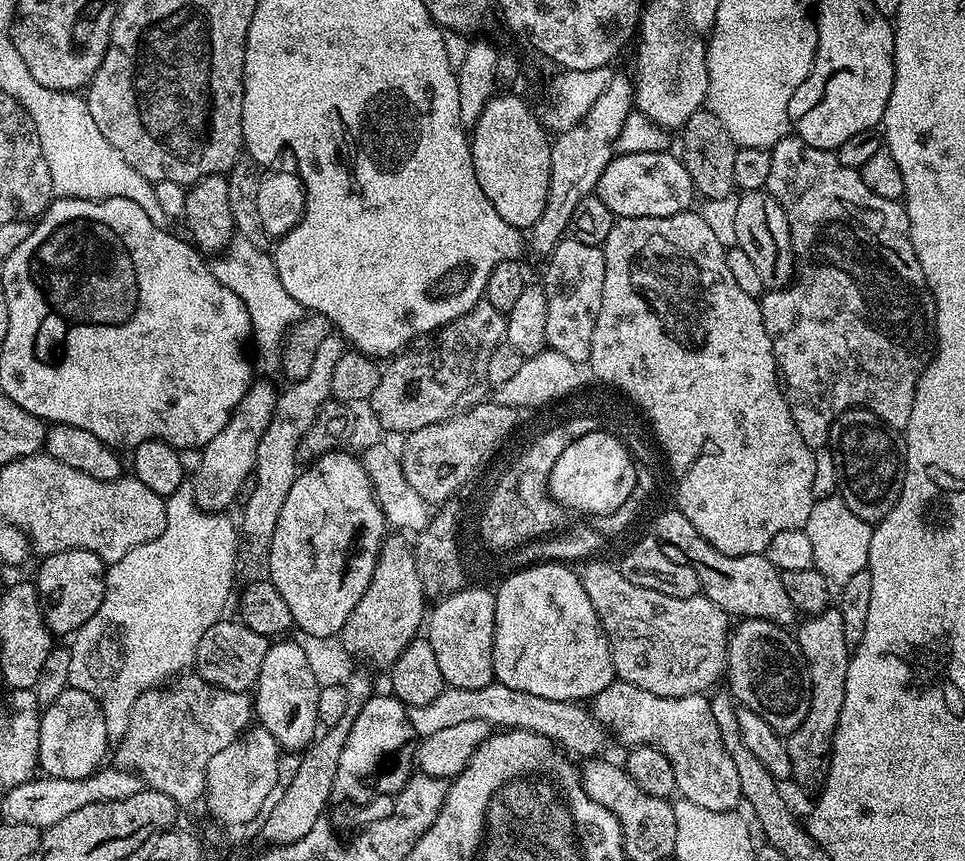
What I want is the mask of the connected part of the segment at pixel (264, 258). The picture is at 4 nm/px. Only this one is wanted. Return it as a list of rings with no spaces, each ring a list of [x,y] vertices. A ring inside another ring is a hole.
[[[243,238],[233,239],[232,243],[227,245],[226,253],[228,257],[220,260],[217,264],[211,265],[212,272],[246,306],[250,314],[252,331],[254,333],[254,344],[261,348],[266,355],[275,357],[279,353],[287,331],[301,319],[302,309],[290,294],[286,294],[286,286],[282,286],[282,278],[278,278],[275,259],[271,255],[267,256],[264,248],[254,246],[250,241]]]

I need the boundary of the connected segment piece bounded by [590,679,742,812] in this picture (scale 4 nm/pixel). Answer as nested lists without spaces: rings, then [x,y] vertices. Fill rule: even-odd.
[[[617,679],[591,698],[590,711],[605,733],[613,732],[621,745],[649,744],[662,750],[662,754],[670,758],[670,766],[674,766],[676,792],[683,799],[719,812],[739,809],[742,797],[738,770],[722,742],[718,722],[714,722],[712,701],[707,695],[668,698]]]

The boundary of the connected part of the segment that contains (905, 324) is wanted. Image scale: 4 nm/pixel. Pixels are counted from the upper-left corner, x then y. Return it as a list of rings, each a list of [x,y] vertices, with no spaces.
[[[795,134],[784,137],[772,149],[770,158],[770,178],[767,192],[786,210],[786,218],[790,222],[790,238],[792,249],[796,255],[796,274],[794,286],[783,290],[768,290],[759,297],[760,309],[766,330],[770,334],[772,353],[776,359],[779,375],[782,377],[784,397],[788,399],[788,409],[798,426],[798,434],[802,434],[802,442],[814,450],[823,449],[828,444],[828,429],[847,408],[868,408],[875,416],[893,430],[907,429],[910,410],[914,406],[916,384],[920,381],[920,373],[926,367],[930,356],[930,337],[934,332],[936,305],[932,303],[932,293],[926,290],[922,266],[914,254],[914,246],[910,242],[910,222],[908,211],[900,200],[878,198],[866,182],[862,182],[859,171],[850,166],[842,166],[838,162],[835,151],[827,148],[815,148]]]

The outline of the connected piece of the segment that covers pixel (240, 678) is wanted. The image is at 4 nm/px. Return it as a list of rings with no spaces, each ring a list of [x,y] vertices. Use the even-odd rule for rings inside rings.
[[[221,618],[217,620],[206,634],[202,634],[202,642],[196,647],[194,661],[195,671],[208,684],[216,688],[225,688],[231,692],[248,692],[260,677],[262,662],[270,647],[269,637],[254,634],[239,619]]]

